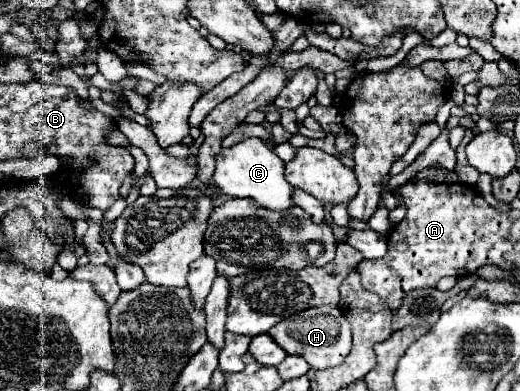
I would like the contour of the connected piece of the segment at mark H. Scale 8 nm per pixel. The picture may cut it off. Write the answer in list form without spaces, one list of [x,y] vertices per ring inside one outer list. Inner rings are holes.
[[[321,305],[321,307],[311,307],[305,309],[297,315],[291,315],[271,327],[269,335],[277,345],[281,345],[289,355],[299,355],[303,357],[313,369],[327,369],[327,367],[337,367],[343,363],[343,357],[351,351],[351,327],[345,315],[341,313],[339,307],[331,305]]]

